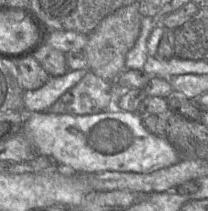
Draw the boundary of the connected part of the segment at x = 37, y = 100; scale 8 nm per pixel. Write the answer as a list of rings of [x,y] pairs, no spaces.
[[[87,69],[68,70],[63,76],[50,77],[39,89],[26,90],[23,97],[23,111],[46,112],[70,88],[76,85],[88,72]]]

